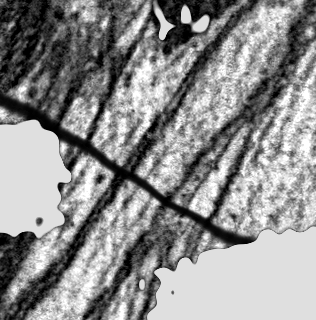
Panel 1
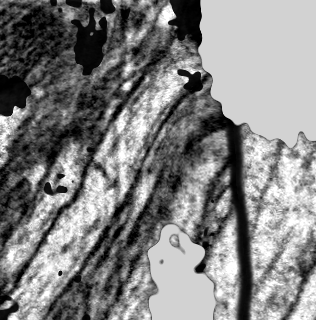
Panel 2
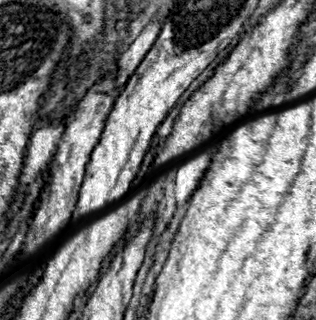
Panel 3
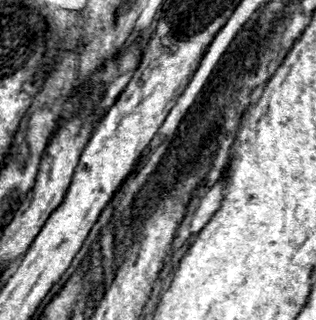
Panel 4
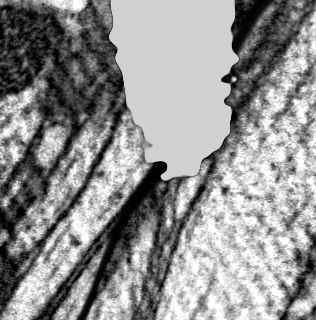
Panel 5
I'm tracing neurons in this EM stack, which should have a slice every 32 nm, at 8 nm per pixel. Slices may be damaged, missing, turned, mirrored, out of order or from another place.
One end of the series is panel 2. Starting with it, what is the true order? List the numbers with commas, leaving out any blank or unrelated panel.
2, 4, 5, 3, 1

